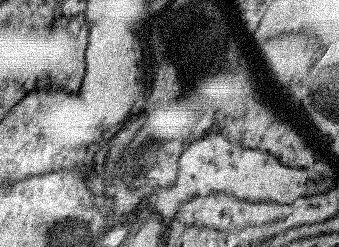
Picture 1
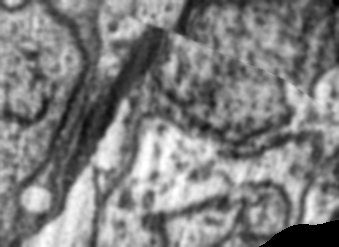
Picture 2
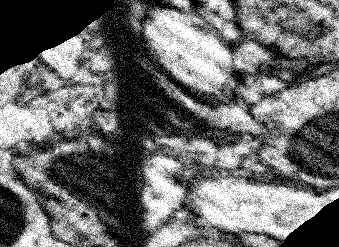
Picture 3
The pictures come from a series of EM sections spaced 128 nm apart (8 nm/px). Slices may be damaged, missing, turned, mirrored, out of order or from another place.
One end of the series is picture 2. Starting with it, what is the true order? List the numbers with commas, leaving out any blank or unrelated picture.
2, 1, 3

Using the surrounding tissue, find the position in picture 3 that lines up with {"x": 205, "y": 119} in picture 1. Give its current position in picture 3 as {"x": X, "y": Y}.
{"x": 150, "y": 144}

